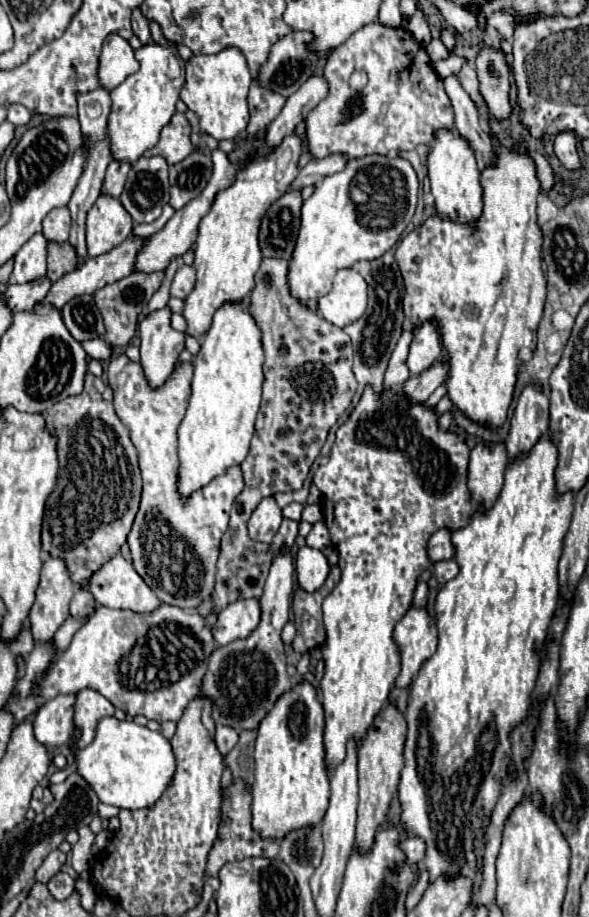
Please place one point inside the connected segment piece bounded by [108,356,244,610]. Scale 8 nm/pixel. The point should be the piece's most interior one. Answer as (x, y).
(174, 543)

